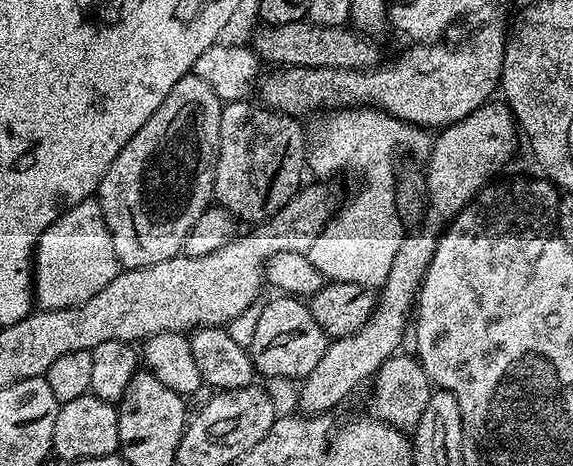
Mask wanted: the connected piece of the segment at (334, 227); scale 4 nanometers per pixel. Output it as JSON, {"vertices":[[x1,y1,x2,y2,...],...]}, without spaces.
{"vertices":[[337,107,329,113,326,117,321,117,313,126,308,126,307,129,307,169,311,174,314,173,314,178,327,179,325,177,333,177,336,173,345,173,350,169,353,173,358,173,361,176,361,190,346,203,345,206,338,208,333,213,331,218,325,224,325,229,315,239,315,243,310,247,308,255,311,259,311,263,315,263,315,267,323,274,329,281,342,281,343,283,355,283,356,285,368,285,370,287,380,287,385,284,385,280,389,278,389,272,391,271,391,263,395,263,395,255,399,251,401,246,401,239,403,236,403,226,399,215,397,214,397,208,395,207,395,187,397,186,397,178,399,176,398,170,393,170,393,160,397,157,397,149,410,149,413,153,421,153,421,155,428,154,431,148,431,137,428,132,420,125,411,125,408,121,401,121,397,117,393,117,389,113,384,113,382,109,376,107]]}

